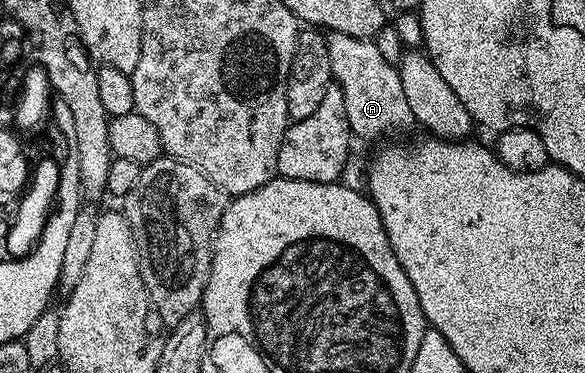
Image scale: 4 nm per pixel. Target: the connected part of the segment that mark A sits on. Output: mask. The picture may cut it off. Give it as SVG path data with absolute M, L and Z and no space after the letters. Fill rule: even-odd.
M329 33L327 35L330 52L330 68L335 85L342 88L342 100L346 104L346 120L350 120L350 128L357 139L380 138L383 134L392 134L395 130L404 130L413 125L410 104L406 104L406 95L402 93L402 80L399 69L393 63L382 60L382 52L378 52L375 41L355 39L354 36Z

